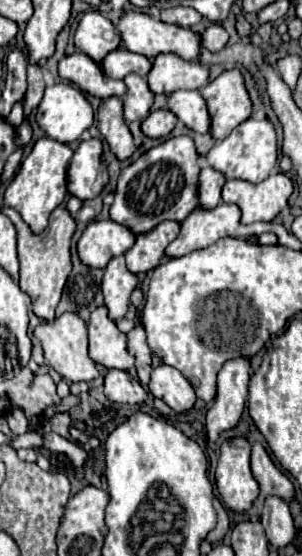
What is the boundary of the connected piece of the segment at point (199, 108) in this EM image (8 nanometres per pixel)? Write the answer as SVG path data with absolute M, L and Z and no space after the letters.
M175 91L169 95L169 109L195 133L209 133L211 119L199 91Z

